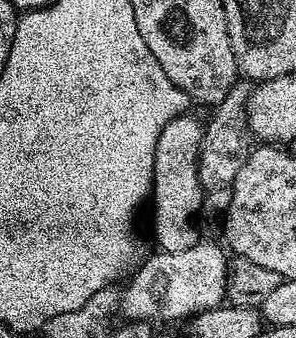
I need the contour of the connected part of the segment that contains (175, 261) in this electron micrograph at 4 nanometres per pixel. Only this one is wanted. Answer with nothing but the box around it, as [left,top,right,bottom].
[121,240,228,321]

